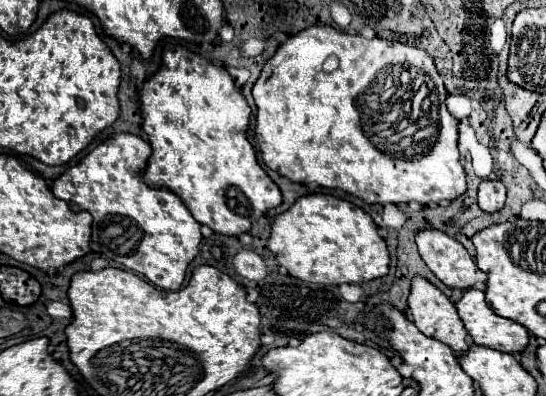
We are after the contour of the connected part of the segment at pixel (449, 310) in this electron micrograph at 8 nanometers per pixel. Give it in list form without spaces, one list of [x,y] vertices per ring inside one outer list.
[[[416,275],[416,277],[412,279],[410,297],[408,297],[408,307],[410,307],[410,311],[412,311],[412,319],[414,319],[416,327],[418,327],[424,335],[434,337],[434,339],[446,343],[456,355],[462,355],[462,353],[468,349],[468,343],[466,343],[468,331],[466,331],[462,319],[458,317],[454,303],[452,303],[436,285],[432,285],[428,279],[424,279],[424,277],[420,277],[420,275]]]

